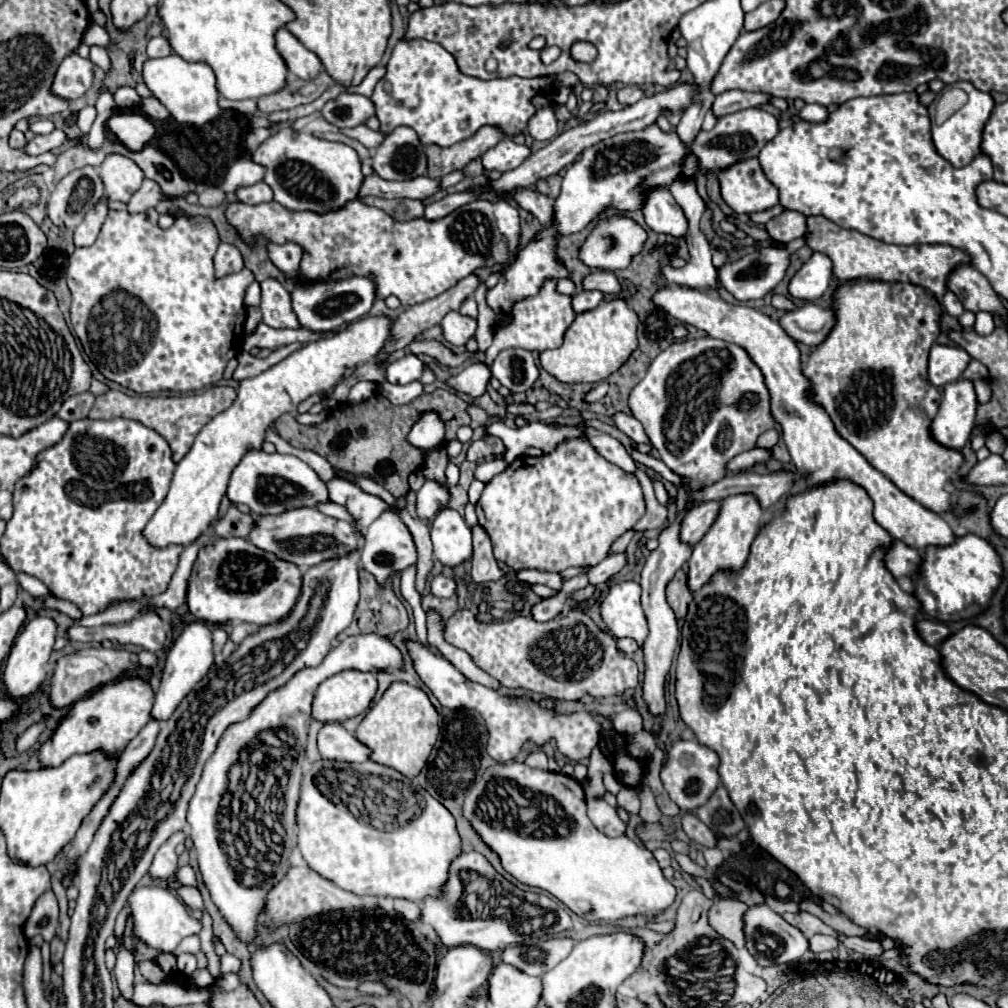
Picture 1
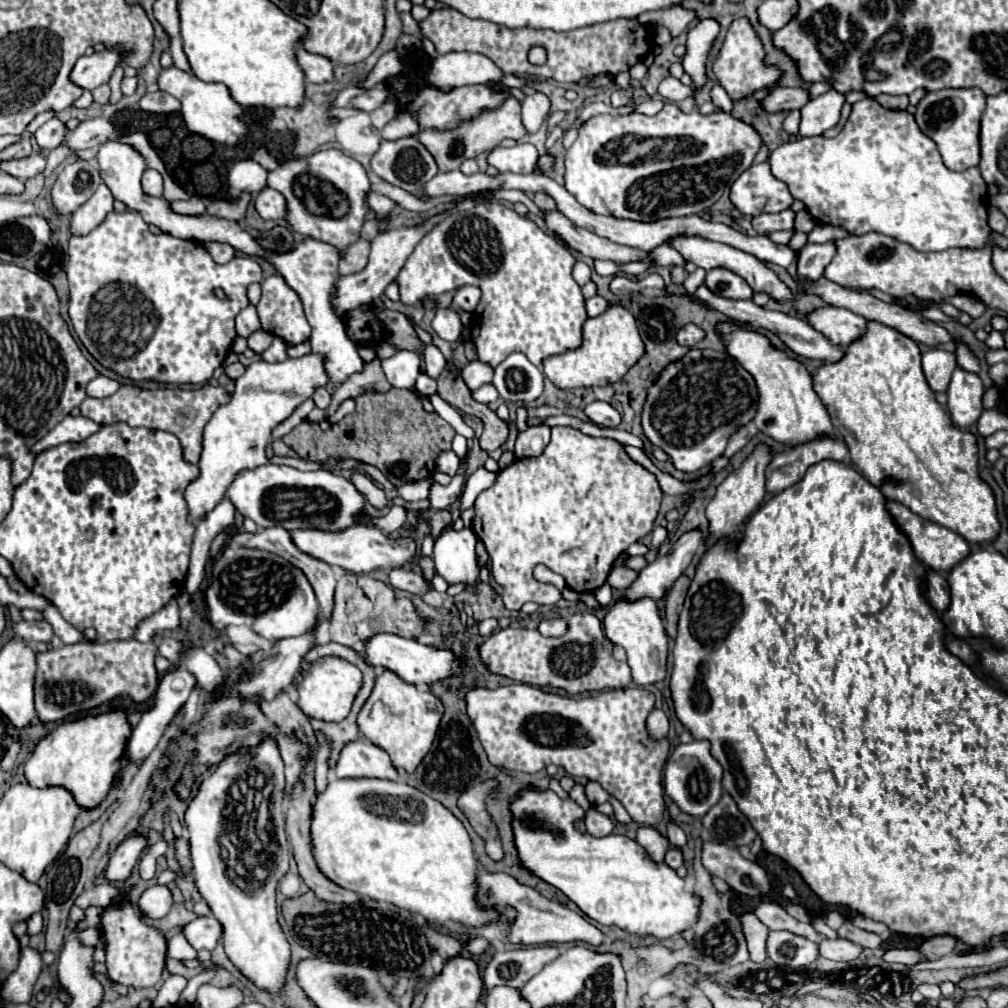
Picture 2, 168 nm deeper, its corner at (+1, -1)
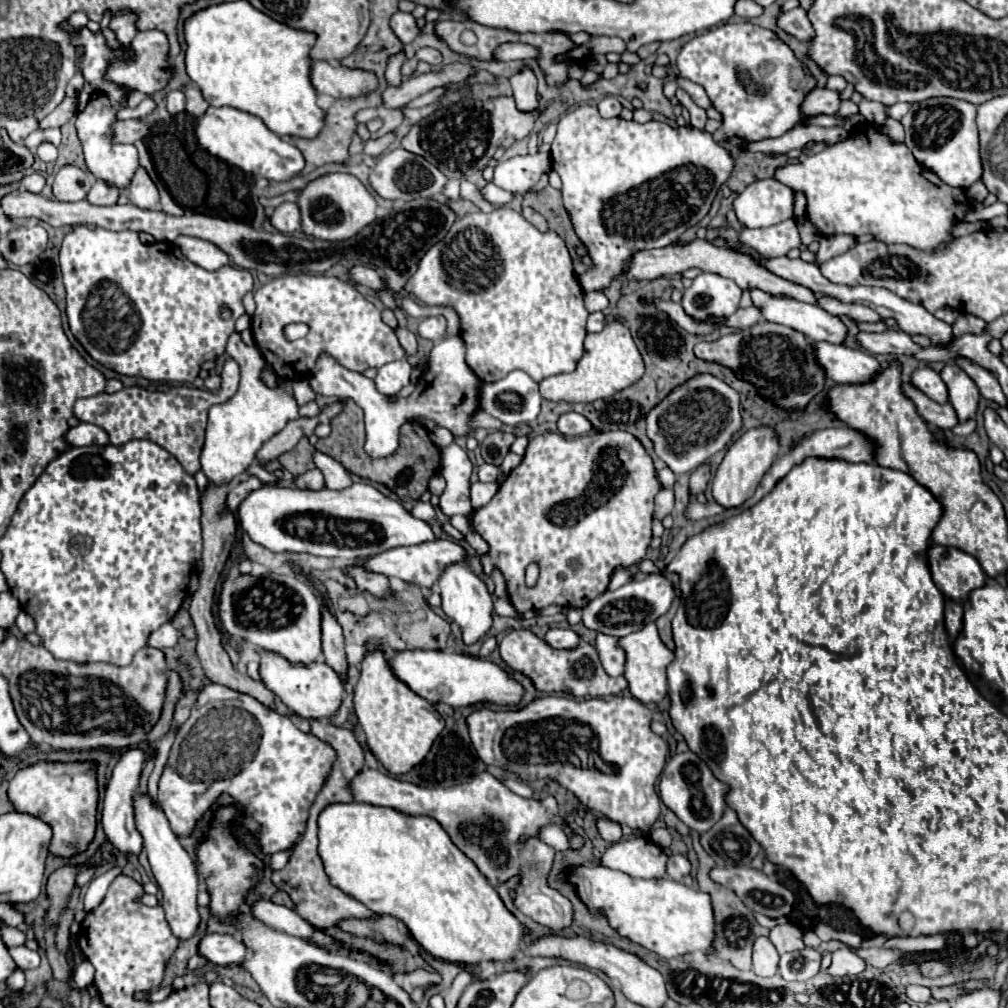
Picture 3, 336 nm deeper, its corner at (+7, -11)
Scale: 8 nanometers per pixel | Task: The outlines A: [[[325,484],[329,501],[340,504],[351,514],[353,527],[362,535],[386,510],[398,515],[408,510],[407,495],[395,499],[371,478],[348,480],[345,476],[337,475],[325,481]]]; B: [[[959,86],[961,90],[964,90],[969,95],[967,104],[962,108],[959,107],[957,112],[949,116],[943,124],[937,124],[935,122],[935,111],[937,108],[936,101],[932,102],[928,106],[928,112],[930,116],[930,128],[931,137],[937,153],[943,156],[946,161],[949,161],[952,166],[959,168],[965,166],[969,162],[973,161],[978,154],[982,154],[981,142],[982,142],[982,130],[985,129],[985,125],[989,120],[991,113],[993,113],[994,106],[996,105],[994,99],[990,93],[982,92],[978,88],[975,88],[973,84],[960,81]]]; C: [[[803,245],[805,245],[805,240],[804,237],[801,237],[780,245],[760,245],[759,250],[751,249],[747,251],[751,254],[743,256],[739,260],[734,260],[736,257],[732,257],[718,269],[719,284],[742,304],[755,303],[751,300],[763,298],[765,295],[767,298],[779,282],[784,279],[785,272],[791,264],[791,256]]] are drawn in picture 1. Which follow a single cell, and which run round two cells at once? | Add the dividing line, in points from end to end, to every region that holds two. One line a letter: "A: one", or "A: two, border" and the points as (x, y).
A: two, border (351, 481), (362, 489), (382, 497), (391, 504), (396, 500)
B: one
C: one

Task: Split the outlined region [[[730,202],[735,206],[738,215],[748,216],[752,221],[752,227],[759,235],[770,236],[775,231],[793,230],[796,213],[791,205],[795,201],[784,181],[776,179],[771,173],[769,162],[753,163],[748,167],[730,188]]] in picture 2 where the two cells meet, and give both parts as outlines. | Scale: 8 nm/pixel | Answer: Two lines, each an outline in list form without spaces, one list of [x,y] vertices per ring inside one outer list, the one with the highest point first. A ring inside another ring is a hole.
[[[769,162],[753,163],[730,188],[730,202],[738,215],[755,217],[791,209],[795,201],[784,181],[771,173]]]
[[[792,209],[780,211],[774,214],[760,214],[750,217],[752,227],[759,235],[770,236],[775,231],[793,230],[796,213]]]

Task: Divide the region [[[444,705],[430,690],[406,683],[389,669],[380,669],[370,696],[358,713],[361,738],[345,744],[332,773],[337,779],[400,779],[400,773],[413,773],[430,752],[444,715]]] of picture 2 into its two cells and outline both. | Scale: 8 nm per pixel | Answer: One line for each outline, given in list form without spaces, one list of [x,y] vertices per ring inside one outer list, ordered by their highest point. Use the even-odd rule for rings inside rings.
[[[380,669],[370,696],[358,713],[361,736],[386,751],[394,768],[413,773],[430,752],[444,715],[444,705],[430,690],[406,683],[389,669]]]
[[[361,736],[345,744],[332,773],[337,779],[376,778],[397,781],[401,771],[394,768],[386,751]]]

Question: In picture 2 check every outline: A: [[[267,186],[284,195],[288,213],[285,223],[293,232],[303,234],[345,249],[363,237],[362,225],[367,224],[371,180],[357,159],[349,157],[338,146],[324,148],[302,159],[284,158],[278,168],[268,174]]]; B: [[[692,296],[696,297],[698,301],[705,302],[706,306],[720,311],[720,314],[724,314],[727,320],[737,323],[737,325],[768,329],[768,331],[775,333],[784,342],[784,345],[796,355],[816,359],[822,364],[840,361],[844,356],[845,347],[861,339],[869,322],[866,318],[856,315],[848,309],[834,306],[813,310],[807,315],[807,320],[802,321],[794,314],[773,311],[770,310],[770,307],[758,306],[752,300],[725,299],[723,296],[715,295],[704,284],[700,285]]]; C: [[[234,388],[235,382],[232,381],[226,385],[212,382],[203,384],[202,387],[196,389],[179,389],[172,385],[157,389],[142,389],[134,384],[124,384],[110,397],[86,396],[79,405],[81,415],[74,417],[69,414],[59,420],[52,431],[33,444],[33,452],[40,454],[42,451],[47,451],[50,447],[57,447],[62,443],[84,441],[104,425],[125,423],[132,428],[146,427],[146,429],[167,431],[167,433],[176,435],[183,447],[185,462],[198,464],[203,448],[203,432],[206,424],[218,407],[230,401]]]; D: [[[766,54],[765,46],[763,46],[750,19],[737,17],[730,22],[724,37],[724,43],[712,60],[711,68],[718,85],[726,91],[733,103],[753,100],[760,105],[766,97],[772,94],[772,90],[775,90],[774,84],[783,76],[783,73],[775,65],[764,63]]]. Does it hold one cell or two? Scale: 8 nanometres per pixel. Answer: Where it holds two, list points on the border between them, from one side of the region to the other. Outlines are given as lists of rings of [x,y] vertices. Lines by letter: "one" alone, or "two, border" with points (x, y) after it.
A: one
B: two, border (807, 320), (809, 324), (822, 332), (832, 342), (840, 344), (844, 348)
C: two, border (81, 413), (83, 416), (103, 425)
D: one

